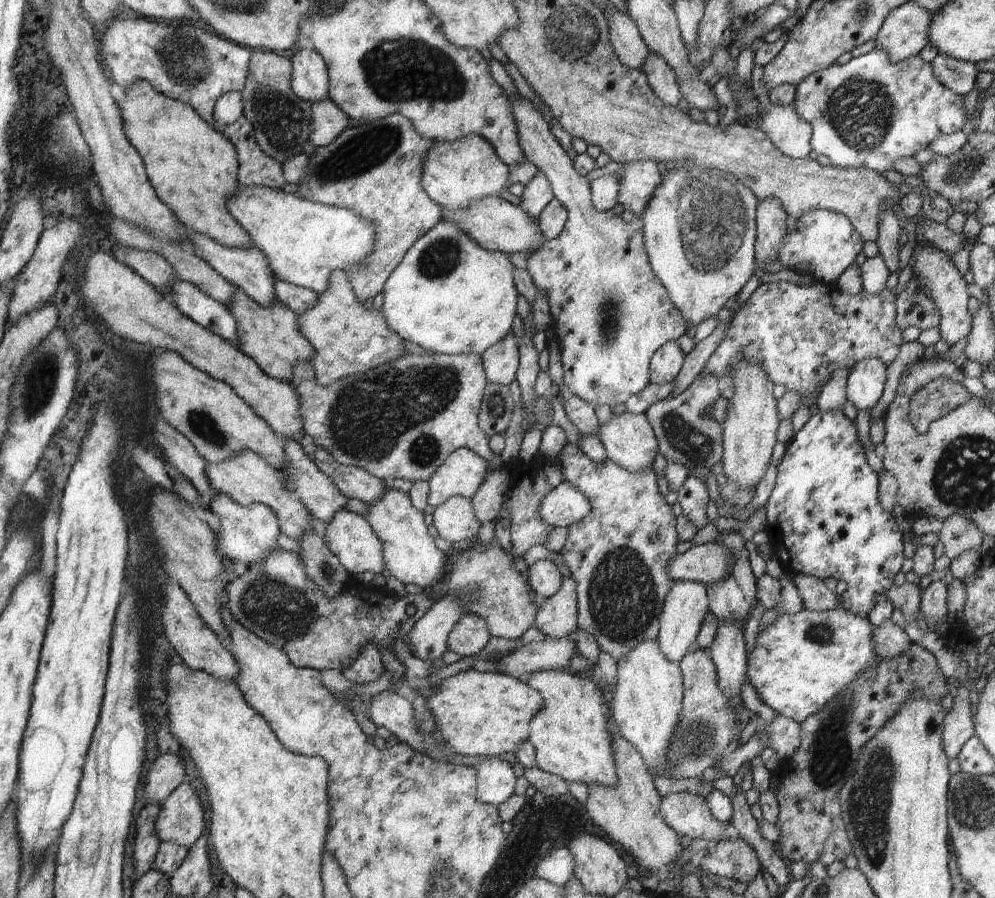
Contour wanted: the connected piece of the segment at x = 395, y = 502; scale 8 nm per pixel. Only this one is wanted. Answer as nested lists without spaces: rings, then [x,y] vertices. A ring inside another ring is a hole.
[[[388,484],[388,489],[381,494],[381,498],[368,505],[368,512],[363,517],[381,540],[385,568],[392,576],[403,584],[416,584],[422,590],[432,588],[441,581],[447,571],[448,556],[434,544],[433,537],[428,534],[424,514],[414,508],[408,493]]]

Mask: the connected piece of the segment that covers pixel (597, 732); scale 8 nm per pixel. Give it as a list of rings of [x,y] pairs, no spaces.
[[[560,669],[536,671],[526,674],[522,680],[541,694],[543,705],[534,713],[529,724],[528,741],[535,750],[537,767],[544,772],[558,775],[565,781],[574,781],[582,784],[599,784],[615,787],[618,782],[615,762],[613,759],[613,738],[609,733],[607,720],[612,717],[610,704],[606,705],[603,693],[590,679],[576,676],[568,670]]]

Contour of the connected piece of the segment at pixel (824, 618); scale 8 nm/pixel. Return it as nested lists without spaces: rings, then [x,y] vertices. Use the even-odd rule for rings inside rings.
[[[842,608],[829,611],[802,609],[797,613],[772,616],[772,623],[757,629],[755,648],[747,650],[746,682],[754,686],[758,698],[770,706],[778,715],[788,717],[797,723],[805,721],[867,668],[878,664],[878,653],[874,650],[868,618],[855,615]]]

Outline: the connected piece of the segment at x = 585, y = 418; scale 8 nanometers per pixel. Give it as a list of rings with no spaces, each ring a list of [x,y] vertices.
[[[564,383],[559,386],[563,407],[569,420],[582,435],[594,435],[597,438],[598,419],[594,408],[582,397],[575,395]]]

